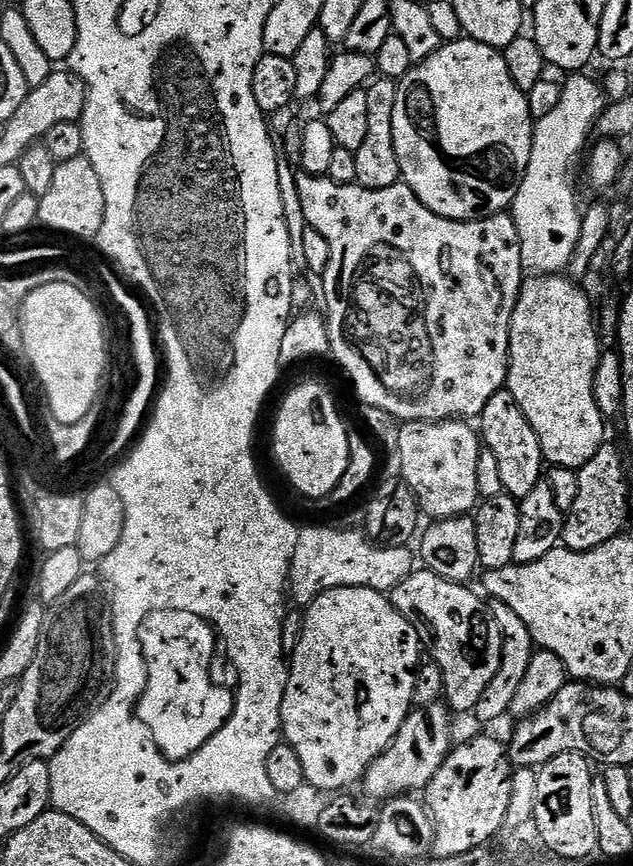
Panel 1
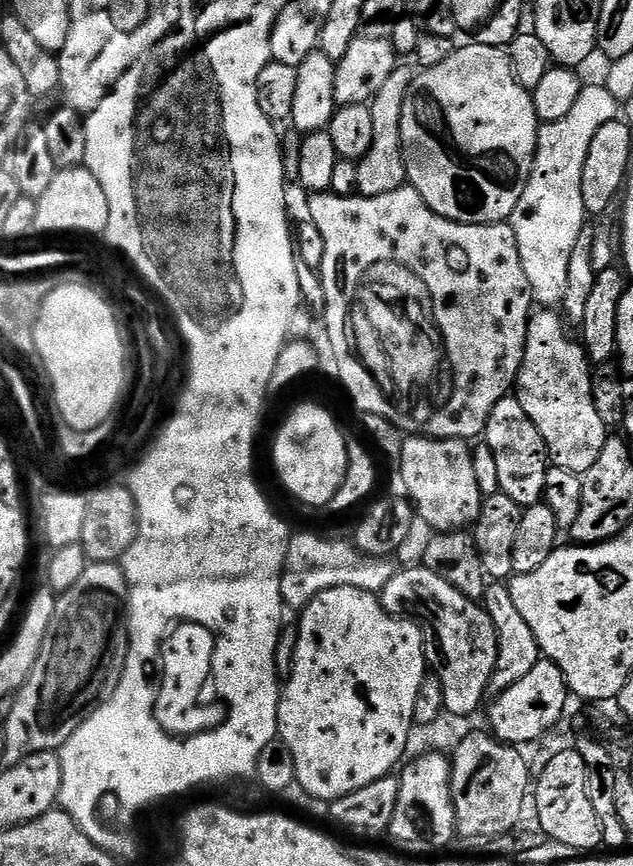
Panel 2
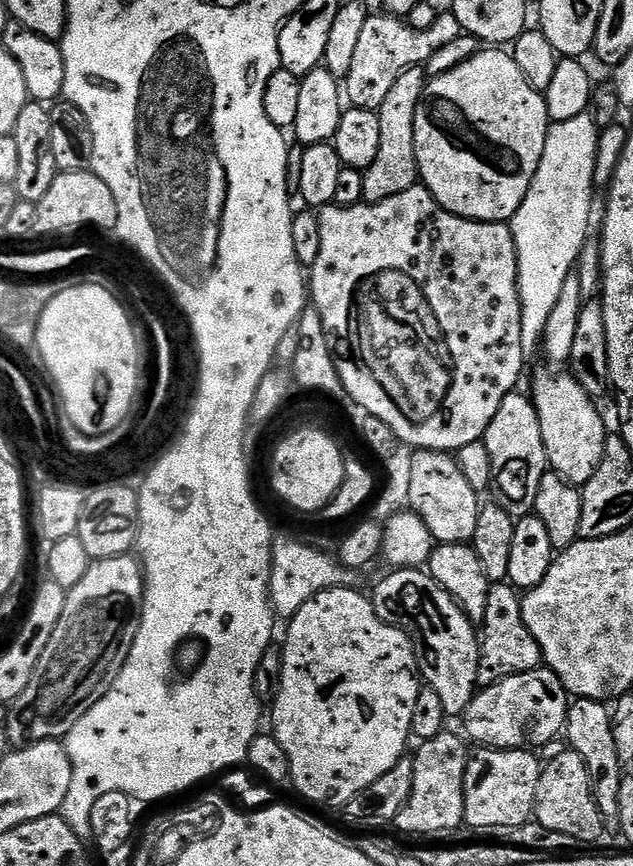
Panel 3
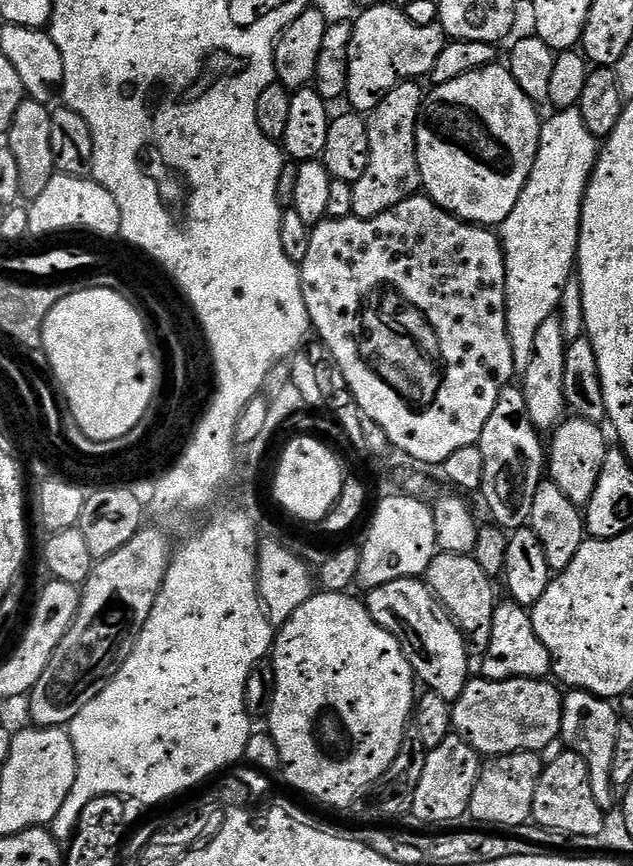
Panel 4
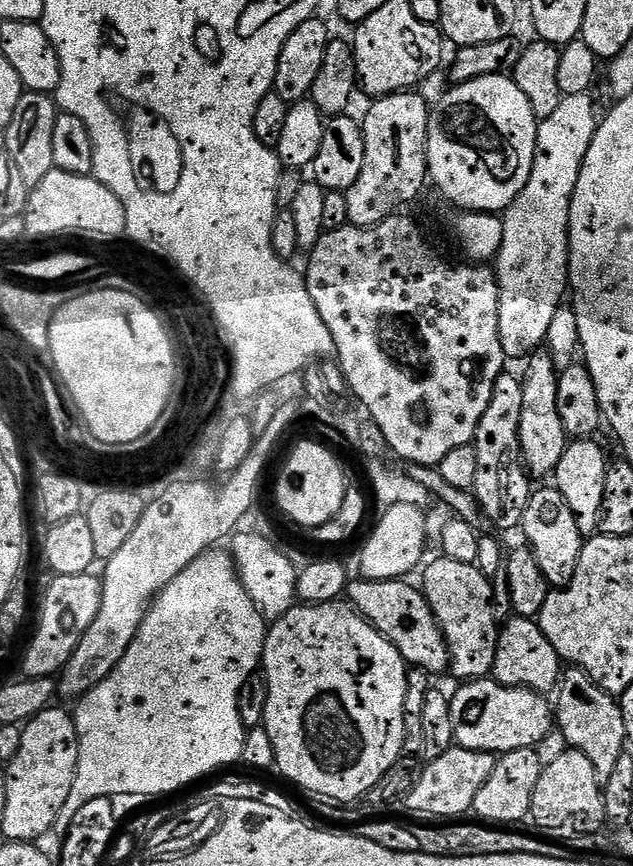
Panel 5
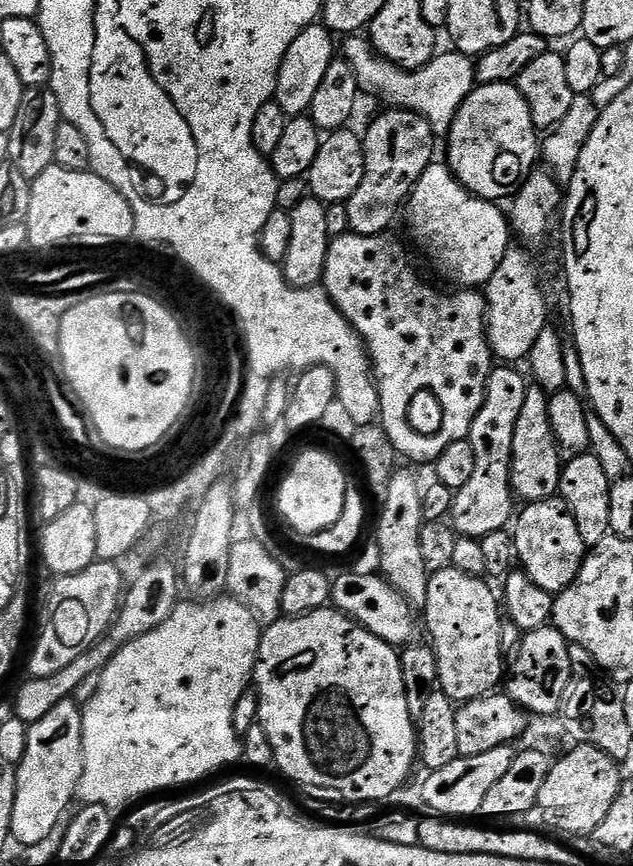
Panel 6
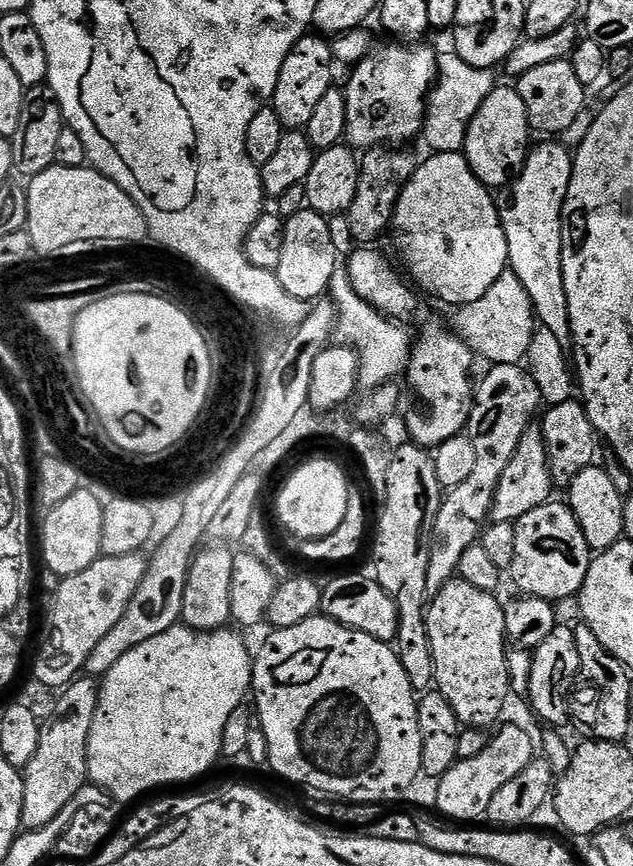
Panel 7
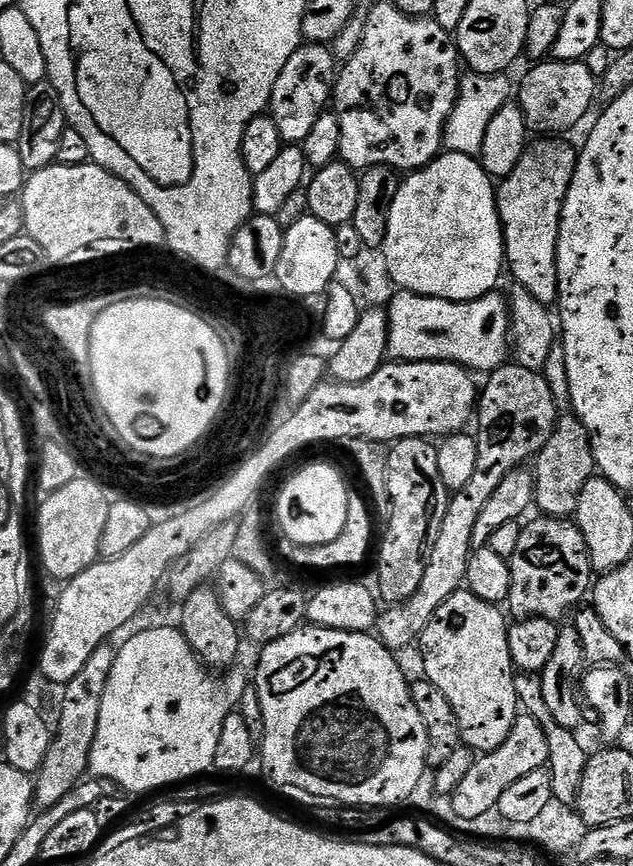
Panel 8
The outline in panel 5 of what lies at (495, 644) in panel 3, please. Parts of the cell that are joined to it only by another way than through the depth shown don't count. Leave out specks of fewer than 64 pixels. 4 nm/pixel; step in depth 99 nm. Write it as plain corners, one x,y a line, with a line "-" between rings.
513,615
511,619
508,625
500,628
491,679
505,684
507,688
529,688
531,692
551,693
551,688
553,691
562,679
562,661
558,650
550,646
550,638
542,634
535,619
518,615

